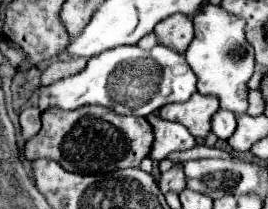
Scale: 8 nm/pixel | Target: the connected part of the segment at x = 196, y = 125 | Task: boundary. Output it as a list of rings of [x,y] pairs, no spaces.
[[[196,92],[188,102],[164,106],[160,110],[160,118],[184,124],[194,138],[202,140],[210,132],[210,118],[218,108],[218,98],[202,96]]]

